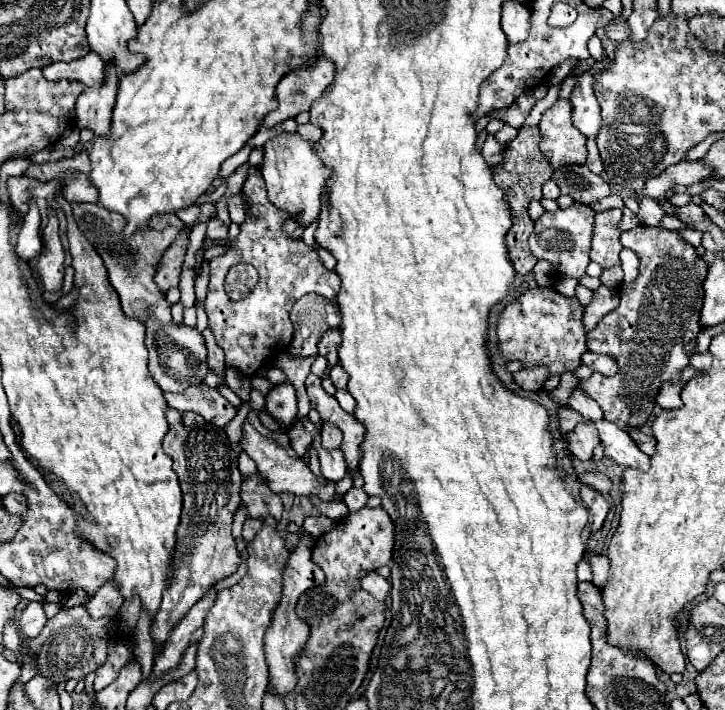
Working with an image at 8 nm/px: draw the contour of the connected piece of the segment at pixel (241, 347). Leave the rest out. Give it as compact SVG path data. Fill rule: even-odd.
M250 167L248 179L242 187L242 197L246 201L246 221L240 225L238 237L230 241L230 249L218 259L210 261L210 285L204 307L216 343L226 353L226 365L252 377L264 361L268 363L276 357L276 353L280 353L280 349L288 349L294 333L294 327L290 323L290 309L294 301L298 301L306 293L318 293L324 299L332 301L332 305L336 305L340 277L322 265L314 249L282 233L286 213L278 211L268 201L264 179L260 177L260 167ZM236 263L254 265L260 279L246 299L234 303L224 293L224 277L228 269Z

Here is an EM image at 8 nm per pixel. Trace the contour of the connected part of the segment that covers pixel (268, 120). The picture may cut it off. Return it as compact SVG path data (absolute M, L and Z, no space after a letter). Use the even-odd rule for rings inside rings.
M324 55L318 57L312 67L290 71L276 89L278 109L268 113L262 121L266 129L272 129L276 123L296 117L300 111L310 111L310 105L324 93L324 89L334 79L334 63Z

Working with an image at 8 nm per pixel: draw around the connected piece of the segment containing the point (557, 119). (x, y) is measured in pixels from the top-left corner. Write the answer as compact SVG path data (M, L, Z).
M558 99L540 119L540 151L554 169L586 163L586 137L572 125L572 105Z

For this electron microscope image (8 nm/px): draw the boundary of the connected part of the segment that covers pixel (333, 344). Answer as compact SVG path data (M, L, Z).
M338 329L328 331L328 333L322 337L322 341L318 343L318 353L320 353L322 357L326 357L328 369L332 369L332 367L338 363L338 353L336 353L338 347L340 347L340 331L338 331Z

